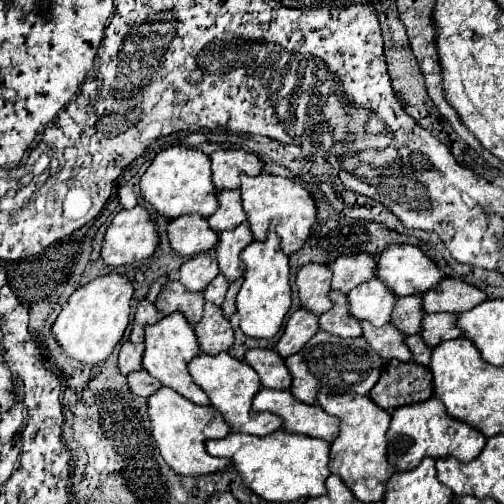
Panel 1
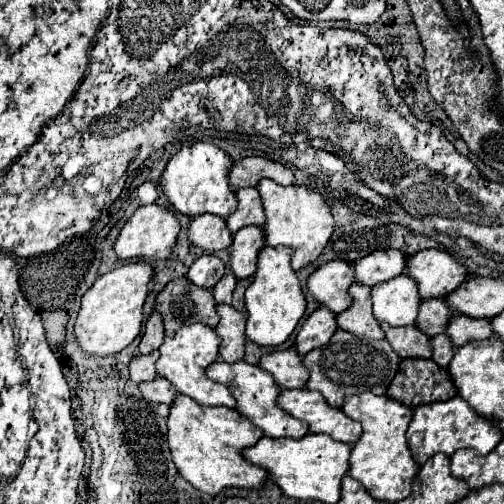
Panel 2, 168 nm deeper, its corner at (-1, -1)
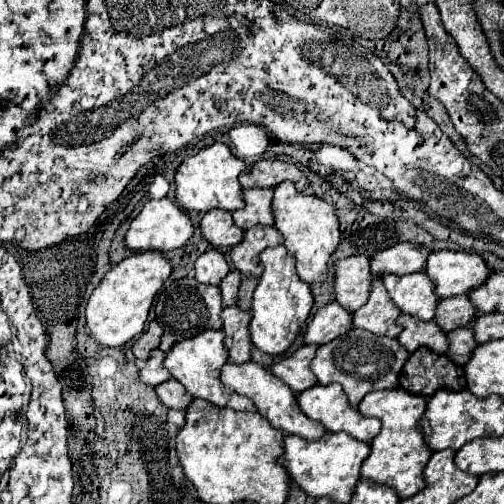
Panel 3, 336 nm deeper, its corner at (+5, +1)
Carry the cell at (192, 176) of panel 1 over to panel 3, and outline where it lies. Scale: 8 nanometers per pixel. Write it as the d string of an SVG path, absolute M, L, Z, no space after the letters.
M214 143L210 147L204 147L196 155L186 157L180 163L180 167L176 169L176 175L174 175L176 201L180 203L182 209L198 211L198 213L206 213L212 209L236 211L244 205L238 175L246 169L248 169L248 165L244 161L240 161L238 157L234 157L226 143Z

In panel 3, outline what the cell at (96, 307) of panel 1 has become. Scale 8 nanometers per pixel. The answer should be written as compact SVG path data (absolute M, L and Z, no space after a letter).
M154 251L134 253L112 267L100 285L92 291L86 305L86 327L90 329L90 337L102 347L120 347L132 337L140 335L144 331L152 299L168 279L170 271L172 267L168 259Z

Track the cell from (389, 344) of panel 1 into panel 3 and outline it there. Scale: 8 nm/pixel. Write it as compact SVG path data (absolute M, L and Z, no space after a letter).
M398 317L398 325L402 333L398 335L398 343L408 351L414 353L418 347L428 347L436 353L444 353L448 347L446 333L434 321L418 321L416 317Z

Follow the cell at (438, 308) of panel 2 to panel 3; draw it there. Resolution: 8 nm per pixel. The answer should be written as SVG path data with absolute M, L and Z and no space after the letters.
M458 295L438 301L434 321L444 331L452 331L458 327L466 327L470 323L470 317L476 317L476 309L470 305L468 295Z

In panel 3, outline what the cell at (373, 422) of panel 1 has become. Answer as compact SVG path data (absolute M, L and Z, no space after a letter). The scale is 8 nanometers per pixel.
M388 389L388 391L374 391L368 393L358 411L364 417L376 417L382 421L380 433L370 441L370 457L362 463L360 475L372 479L376 483L392 487L400 499L406 499L420 489L424 489L422 469L430 459L432 451L422 443L422 433L418 431L418 421L426 409L426 399L418 395L410 395L402 389Z

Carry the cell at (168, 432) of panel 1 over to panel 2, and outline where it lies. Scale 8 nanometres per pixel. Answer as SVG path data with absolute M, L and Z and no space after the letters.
M178 395L170 407L168 443L172 459L180 475L196 489L208 495L220 495L224 489L262 489L268 481L268 471L244 459L242 451L258 443L264 433L258 431L236 409L204 407L186 395Z

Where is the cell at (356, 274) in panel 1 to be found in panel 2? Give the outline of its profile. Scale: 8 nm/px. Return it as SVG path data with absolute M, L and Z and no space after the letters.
M374 251L358 261L354 261L354 271L356 271L356 283L362 285L376 285L384 283L396 275L404 273L404 263L406 255L402 251Z

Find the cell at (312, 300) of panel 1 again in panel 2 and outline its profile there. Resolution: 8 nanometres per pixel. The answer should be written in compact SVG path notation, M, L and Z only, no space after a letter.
M340 259L322 265L308 279L308 291L334 313L342 313L352 305L348 287L354 283L354 271L350 263Z

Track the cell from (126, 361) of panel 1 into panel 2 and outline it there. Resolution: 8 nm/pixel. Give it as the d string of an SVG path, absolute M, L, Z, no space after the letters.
M152 351L150 355L134 357L130 363L130 379L134 383L144 383L144 381L152 381L152 379L160 377L156 371L156 359L158 357L160 357L158 351Z

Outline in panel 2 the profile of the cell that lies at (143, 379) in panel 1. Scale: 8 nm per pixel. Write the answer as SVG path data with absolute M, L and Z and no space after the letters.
M154 379L154 381L146 381L140 383L140 391L148 401L156 401L156 403L166 403L170 405L172 399L176 399L178 391L176 387L172 387L172 383L168 383L166 379Z

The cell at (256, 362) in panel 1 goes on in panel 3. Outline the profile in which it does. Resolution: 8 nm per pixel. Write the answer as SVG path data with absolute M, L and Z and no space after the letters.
M304 345L298 351L294 351L290 357L284 357L276 361L270 371L282 379L294 393L300 393L304 389L310 389L316 385L314 375L310 373L310 361L314 359L318 345Z

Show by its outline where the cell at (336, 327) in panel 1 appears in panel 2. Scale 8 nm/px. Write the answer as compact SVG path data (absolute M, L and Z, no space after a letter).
M354 283L350 287L350 295L354 297L354 303L348 311L344 311L336 317L338 327L354 333L358 337L364 337L364 339L384 339L384 331L380 327L380 321L372 315L370 287Z

